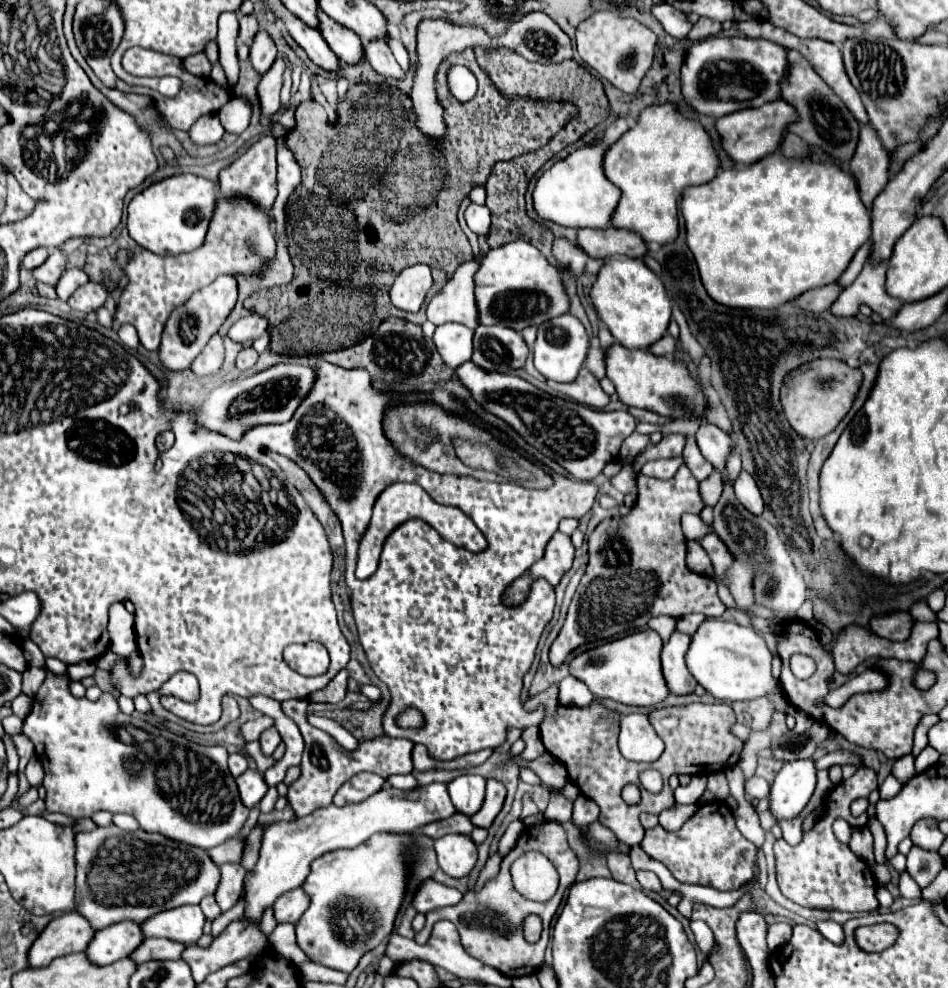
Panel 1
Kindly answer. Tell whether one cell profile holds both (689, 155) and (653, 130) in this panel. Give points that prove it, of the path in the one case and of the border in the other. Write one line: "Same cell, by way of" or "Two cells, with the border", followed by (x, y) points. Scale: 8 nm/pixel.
Same cell, by way of (674, 164)

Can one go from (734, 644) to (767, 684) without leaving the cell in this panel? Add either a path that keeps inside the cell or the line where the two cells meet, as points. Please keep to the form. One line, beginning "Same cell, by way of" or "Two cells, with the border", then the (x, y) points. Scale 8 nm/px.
Same cell, by way of (763, 665)

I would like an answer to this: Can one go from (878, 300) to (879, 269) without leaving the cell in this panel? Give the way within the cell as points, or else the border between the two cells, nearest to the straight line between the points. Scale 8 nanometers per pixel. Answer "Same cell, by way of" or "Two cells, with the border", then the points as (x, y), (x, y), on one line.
Same cell, by way of (874, 285)

